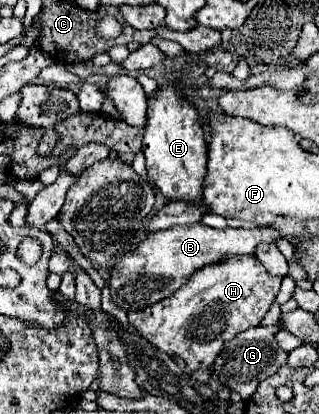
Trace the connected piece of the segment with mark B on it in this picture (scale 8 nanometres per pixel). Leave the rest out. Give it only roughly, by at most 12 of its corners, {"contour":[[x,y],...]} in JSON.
{"contour":[[201,222],[153,232],[111,270],[127,312],[171,296],[225,254],[253,254],[273,228]]}

